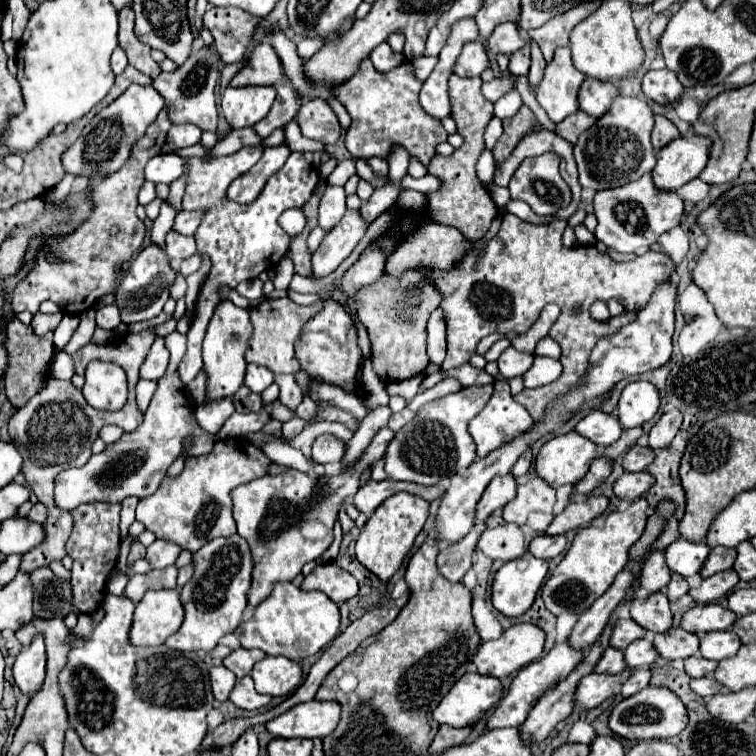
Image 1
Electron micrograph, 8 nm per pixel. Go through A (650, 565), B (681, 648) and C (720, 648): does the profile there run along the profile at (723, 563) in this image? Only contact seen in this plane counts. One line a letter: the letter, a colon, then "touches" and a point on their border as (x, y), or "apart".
A: apart
B: apart
C: apart

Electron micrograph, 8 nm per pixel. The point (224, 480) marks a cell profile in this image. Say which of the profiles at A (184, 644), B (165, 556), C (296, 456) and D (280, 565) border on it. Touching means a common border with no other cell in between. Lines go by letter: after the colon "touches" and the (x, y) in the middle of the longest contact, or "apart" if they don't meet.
A: touches (214, 539)
B: touches (170, 542)
C: touches (265, 454)
D: touches (232, 501)

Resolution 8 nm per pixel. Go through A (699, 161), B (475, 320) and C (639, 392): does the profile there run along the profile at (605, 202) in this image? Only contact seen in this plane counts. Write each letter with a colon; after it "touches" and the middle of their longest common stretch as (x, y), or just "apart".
A: touches (657, 188)
B: touches (642, 251)
C: apart

